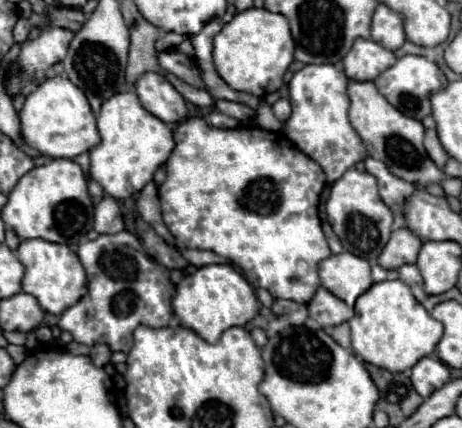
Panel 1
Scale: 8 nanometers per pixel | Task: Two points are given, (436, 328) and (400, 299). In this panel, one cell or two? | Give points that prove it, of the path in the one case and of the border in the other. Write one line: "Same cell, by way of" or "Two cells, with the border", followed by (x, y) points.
Same cell, by way of (428, 325)

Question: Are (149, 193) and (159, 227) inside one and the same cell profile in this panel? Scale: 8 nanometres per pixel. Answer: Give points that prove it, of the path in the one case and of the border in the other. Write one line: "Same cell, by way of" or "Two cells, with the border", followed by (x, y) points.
Same cell, by way of (149, 210)

